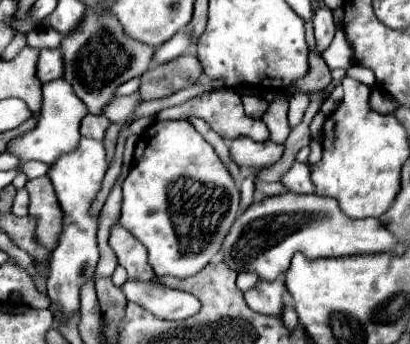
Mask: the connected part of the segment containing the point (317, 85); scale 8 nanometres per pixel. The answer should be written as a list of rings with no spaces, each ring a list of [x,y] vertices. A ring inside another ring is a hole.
[[[310,51],[308,53],[308,73],[302,77],[302,79],[296,79],[292,85],[296,91],[300,93],[312,93],[312,91],[318,91],[318,89],[326,89],[332,81],[330,77],[330,69],[328,65],[324,63],[324,59],[320,57],[320,53],[316,51]]]

